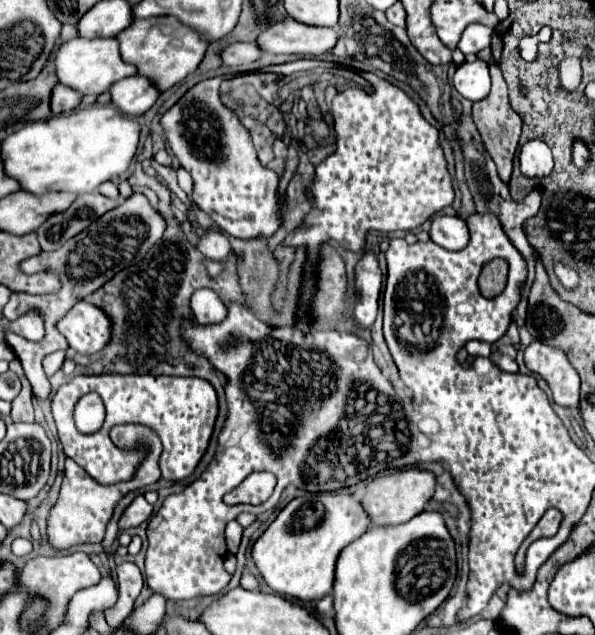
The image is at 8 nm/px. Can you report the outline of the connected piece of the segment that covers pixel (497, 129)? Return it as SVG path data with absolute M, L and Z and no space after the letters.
M496 63L490 64L490 77L492 80L491 91L488 93L488 97L474 103L472 119L474 119L480 135L482 135L482 141L486 145L490 157L494 159L494 163L498 167L500 179L504 179L504 183L508 183L510 173L512 173L512 157L514 157L518 137L520 137L520 129L522 129L522 119L508 105L508 86L499 65L496 65Z

